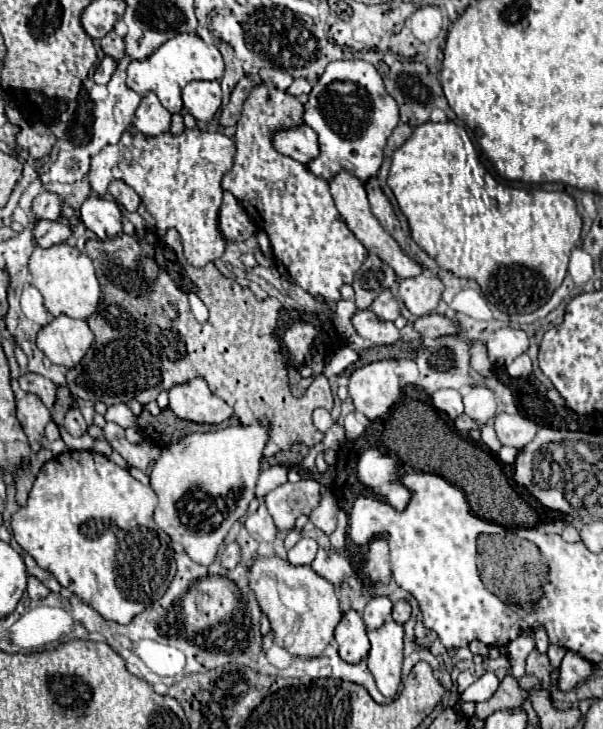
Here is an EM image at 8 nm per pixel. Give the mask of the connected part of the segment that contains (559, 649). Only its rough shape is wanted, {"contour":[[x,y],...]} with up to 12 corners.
{"contour":[[549,646],[547,658],[551,662],[551,682],[559,676],[559,666],[565,656],[563,646]]}

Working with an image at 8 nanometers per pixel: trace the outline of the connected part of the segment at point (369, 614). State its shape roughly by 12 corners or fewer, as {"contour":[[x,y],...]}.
{"contour":[[387,596],[371,598],[361,616],[367,628],[381,626],[391,616]]}

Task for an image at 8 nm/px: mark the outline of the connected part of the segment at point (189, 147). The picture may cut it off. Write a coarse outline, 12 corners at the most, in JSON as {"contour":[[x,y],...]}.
{"contour":[[135,126],[91,158],[101,196],[123,180],[181,234],[201,268],[219,260],[221,178],[233,140],[195,126]]}

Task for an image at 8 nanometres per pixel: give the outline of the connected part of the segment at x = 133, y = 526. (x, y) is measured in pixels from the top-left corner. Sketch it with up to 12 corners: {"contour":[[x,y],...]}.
{"contour":[[63,452],[11,516],[17,544],[105,620],[175,576],[157,496]]}

